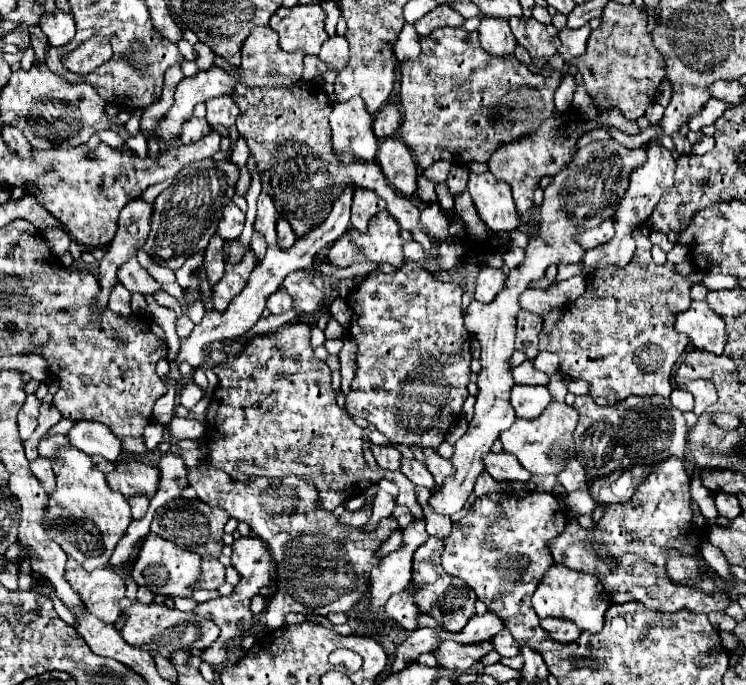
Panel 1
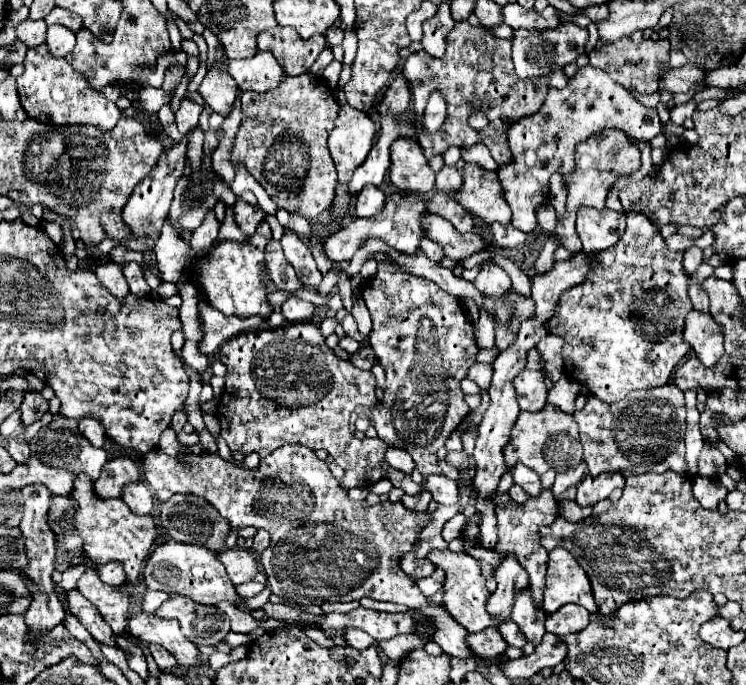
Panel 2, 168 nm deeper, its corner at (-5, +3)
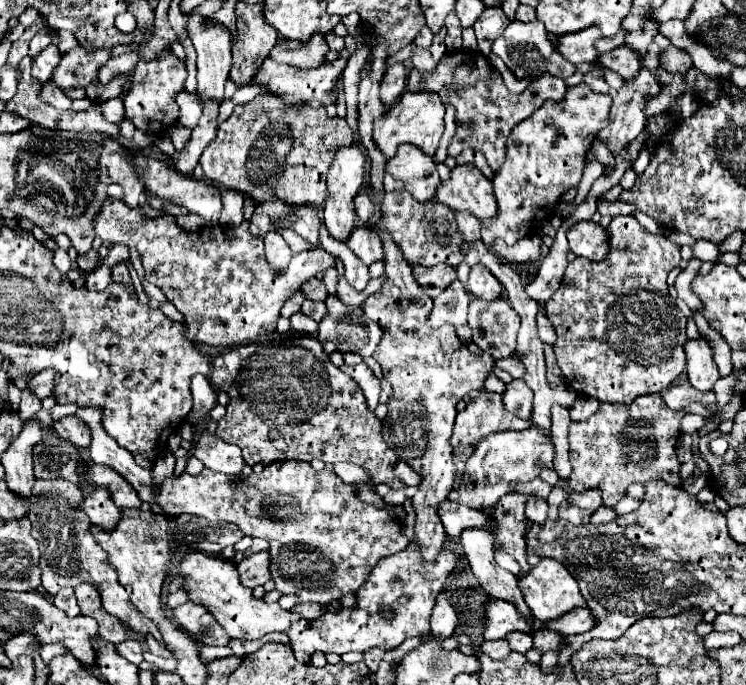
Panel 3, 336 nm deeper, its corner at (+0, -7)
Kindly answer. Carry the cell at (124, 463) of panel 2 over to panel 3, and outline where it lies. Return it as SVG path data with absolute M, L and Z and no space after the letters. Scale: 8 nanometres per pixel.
M95 488L89 496L85 496L81 510L95 526L101 526L101 530L113 530L121 516L121 510L113 504L109 490L105 488Z

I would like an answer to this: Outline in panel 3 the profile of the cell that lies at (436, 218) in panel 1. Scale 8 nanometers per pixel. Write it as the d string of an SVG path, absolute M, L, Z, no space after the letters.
M457 212L457 224L459 224L459 230L463 232L463 238L465 238L467 242L479 240L479 228L481 228L481 222L477 222L477 218L473 218L473 214Z

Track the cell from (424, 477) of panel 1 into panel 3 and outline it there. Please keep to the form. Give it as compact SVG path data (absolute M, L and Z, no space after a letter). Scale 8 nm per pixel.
M449 500L439 508L439 516L441 516L445 532L451 538L459 538L461 532L467 528L479 528L479 530L489 530L489 532L495 532L497 528L493 516L481 510L469 510L467 506L455 504Z

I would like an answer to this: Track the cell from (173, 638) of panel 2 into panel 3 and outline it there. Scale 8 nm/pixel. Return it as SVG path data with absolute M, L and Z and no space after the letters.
M63 478L55 480L37 480L31 490L31 510L29 520L33 524L33 538L39 542L41 548L41 578L43 588L49 594L57 594L61 586L77 586L81 582L93 584L101 598L103 608L117 616L123 624L127 624L135 634L147 636L153 634L161 642L161 634L153 622L133 606L129 598L129 588L121 588L117 582L117 572L109 566L109 554L101 550L91 534L91 522L81 512L81 498L83 490L73 486L73 482L65 482Z

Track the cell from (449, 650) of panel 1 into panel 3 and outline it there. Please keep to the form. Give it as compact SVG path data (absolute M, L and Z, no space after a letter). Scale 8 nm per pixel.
M487 640L481 644L481 652L489 654L495 660L501 660L501 658L507 658L511 650L509 650L509 644L505 640Z

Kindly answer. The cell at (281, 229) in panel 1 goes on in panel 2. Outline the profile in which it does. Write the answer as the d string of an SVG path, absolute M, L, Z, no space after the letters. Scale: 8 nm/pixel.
M286 228L280 244L284 248L286 260L296 268L304 286L318 286L322 282L322 274L316 268L316 262L314 262L310 248L298 238L298 234L292 228Z

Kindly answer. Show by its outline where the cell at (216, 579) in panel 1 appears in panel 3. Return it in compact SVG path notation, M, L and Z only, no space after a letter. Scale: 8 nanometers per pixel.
M269 552L251 554L241 564L237 564L237 572L241 576L241 582L247 588L255 588L259 584L265 584L271 578L271 558L269 558Z

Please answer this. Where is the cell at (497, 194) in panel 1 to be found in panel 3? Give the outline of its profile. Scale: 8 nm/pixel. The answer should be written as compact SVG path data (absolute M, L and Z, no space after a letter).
M471 164L455 166L449 174L449 180L437 186L433 200L447 204L455 212L467 210L479 220L489 220L497 214L491 180L487 180L479 168Z

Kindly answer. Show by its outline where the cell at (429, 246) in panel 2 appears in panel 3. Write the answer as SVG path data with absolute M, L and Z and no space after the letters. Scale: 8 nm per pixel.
M437 264L433 268L425 268L425 266L413 266L413 276L419 280L419 272L421 272L421 280L423 280L423 288L427 290L445 290L453 280L457 280L457 272L451 266L445 264Z

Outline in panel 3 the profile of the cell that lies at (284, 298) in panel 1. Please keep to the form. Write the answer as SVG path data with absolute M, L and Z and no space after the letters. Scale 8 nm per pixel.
M293 314L291 318L291 328L295 330L295 332L305 332L305 334L317 334L317 322L315 320L311 320L309 316L305 316L305 314Z

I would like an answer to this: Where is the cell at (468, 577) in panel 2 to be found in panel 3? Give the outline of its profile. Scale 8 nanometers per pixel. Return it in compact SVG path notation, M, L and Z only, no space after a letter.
M491 598L487 602L487 618L485 618L485 640L499 640L505 638L509 632L537 632L545 628L543 622L537 622L533 618L533 622L527 622L525 618L521 618L521 614L517 614L517 608L511 602L501 602Z

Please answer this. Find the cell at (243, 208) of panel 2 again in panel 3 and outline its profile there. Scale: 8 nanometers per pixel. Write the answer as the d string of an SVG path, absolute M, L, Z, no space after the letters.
M271 198L269 202L261 202L255 206L253 218L249 220L251 234L265 238L267 232L279 232L281 228L289 228L317 244L321 218L313 206L285 206L279 198Z

